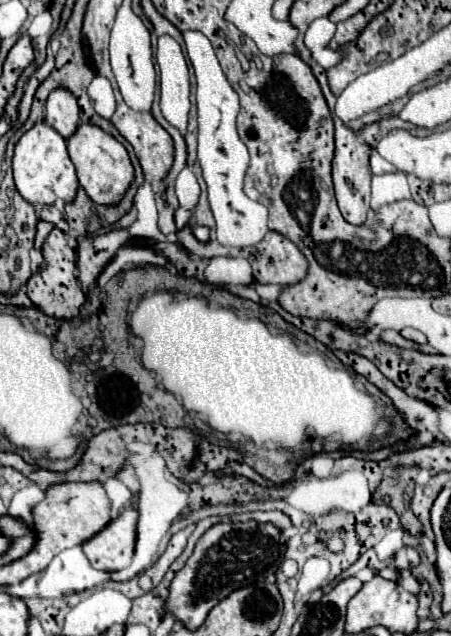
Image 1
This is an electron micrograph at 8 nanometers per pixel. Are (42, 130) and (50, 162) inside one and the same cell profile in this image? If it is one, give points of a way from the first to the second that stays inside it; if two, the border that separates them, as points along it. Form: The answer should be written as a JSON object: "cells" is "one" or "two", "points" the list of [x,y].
{"cells":"one","points":[[43,161]]}

